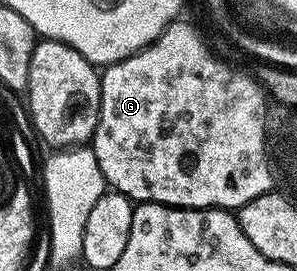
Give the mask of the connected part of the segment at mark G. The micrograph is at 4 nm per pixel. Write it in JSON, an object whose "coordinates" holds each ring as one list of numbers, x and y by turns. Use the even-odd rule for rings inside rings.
{"coordinates":[[174,22,157,37,153,43,142,48,133,56,110,64,100,73,101,77,101,117,93,132,91,147,103,170,106,185,114,192,121,192,134,202,147,204,169,204,173,208,224,208,236,210,247,202,259,198,266,192,269,178,261,159,261,102,267,98,260,83,252,75,236,72,229,64,213,57,213,52,201,41,201,36,189,24]]}

